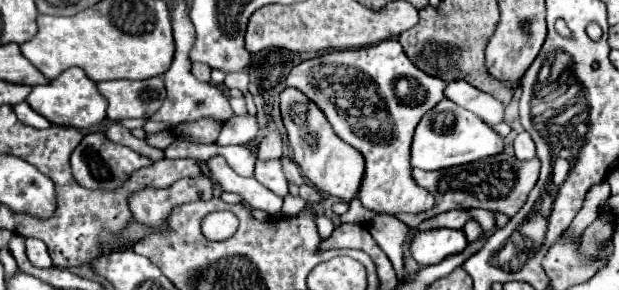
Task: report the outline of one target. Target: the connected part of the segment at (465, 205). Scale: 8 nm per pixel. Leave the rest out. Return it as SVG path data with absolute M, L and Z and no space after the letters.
M502 151L502 155L492 155L490 159L480 159L462 167L448 167L442 171L422 171L422 169L412 169L412 179L424 189L428 189L434 195L434 207L424 213L406 213L406 215L396 215L396 219L402 219L402 223L408 223L410 229L416 229L424 219L452 211L452 209L470 209L470 207L480 207L480 209L490 209L490 211L502 211L508 217L516 215L518 209L524 205L528 193L538 181L538 171L540 163L538 157L530 161L520 161L514 155Z

